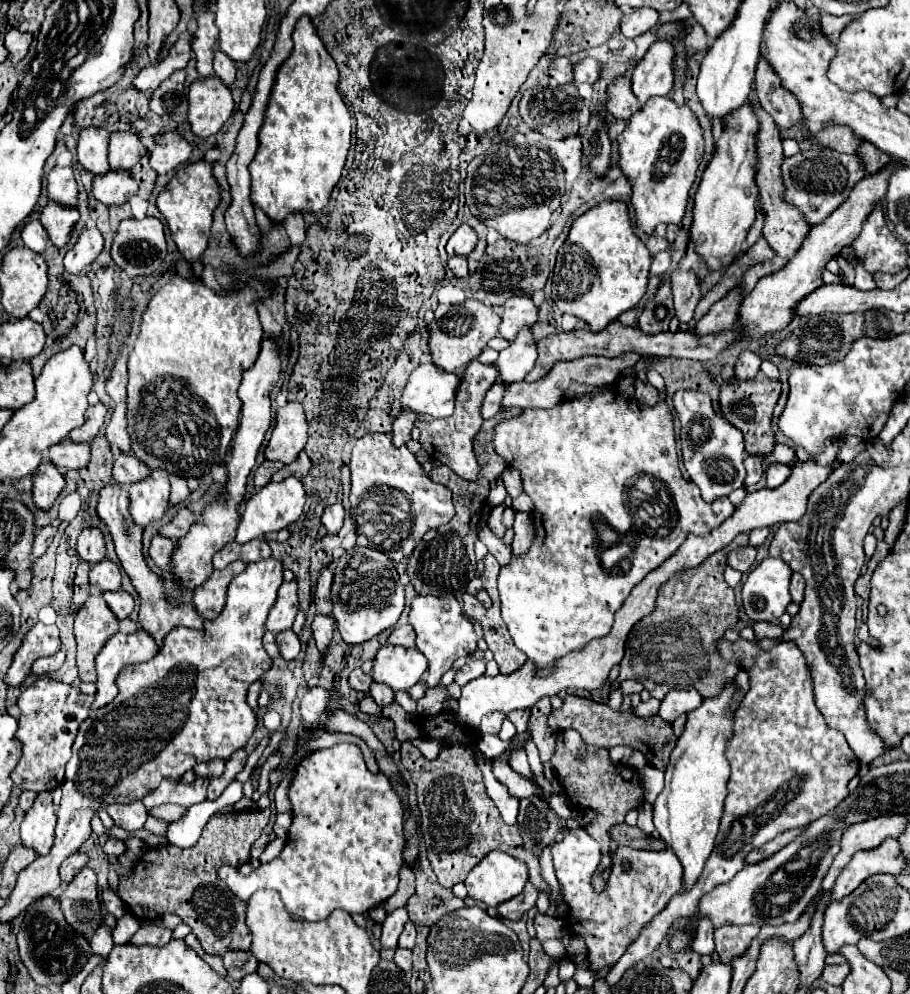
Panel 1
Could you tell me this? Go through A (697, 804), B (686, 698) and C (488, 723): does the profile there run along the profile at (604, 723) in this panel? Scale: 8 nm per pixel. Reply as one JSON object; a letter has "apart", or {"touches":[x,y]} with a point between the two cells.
{"A":{"touches":[670,753]},"B":{"touches":[663,719]},"C":"apart"}

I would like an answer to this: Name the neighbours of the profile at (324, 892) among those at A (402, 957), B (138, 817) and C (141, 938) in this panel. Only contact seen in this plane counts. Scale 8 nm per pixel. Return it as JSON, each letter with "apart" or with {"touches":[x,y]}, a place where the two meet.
{"A":"apart","B":"apart","C":"apart"}

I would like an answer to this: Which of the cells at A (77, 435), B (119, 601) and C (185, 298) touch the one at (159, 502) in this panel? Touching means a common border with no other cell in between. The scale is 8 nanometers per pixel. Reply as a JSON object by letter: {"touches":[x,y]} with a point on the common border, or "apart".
{"A":"apart","B":"apart","C":{"touches":[162,469]}}

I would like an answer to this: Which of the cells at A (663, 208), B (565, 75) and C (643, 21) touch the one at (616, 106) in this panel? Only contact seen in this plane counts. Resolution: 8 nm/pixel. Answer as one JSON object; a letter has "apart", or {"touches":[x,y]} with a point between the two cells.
{"A":{"touches":[633,114]},"B":"apart","C":"apart"}

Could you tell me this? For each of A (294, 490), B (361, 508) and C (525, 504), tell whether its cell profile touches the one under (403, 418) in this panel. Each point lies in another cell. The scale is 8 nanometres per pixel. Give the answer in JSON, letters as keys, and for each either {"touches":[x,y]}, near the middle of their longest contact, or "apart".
{"A":"apart","B":{"touches":[394,443]},"C":"apart"}

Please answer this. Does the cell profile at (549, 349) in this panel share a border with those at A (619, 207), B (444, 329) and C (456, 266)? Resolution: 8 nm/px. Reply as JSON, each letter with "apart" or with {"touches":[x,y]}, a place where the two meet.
{"A":{"touches":[604,327]},"B":"apart","C":"apart"}

